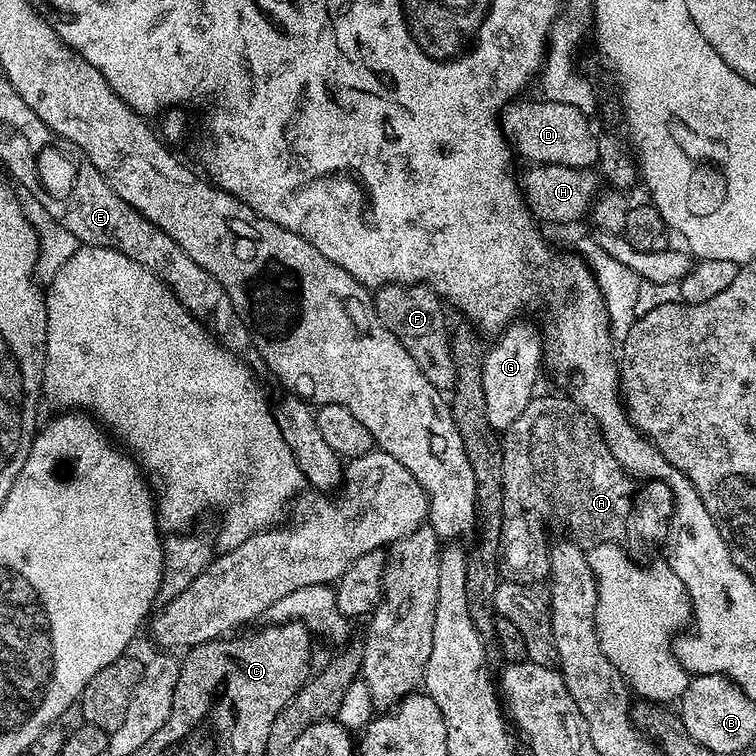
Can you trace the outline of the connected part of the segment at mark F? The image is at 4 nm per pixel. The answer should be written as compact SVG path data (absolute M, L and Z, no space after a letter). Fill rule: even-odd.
M385 288L375 289L374 303L378 318L406 346L406 354L418 362L418 370L439 392L448 394L456 387L455 364L451 354L450 327L444 321L444 308L434 290L424 288Z

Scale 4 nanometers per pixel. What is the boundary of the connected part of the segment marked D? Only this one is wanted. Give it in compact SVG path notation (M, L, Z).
M517 98L502 109L500 114L500 129L508 137L509 145L514 149L517 157L525 156L532 160L533 165L557 164L567 168L592 168L598 161L598 146L600 136L592 129L593 117L587 112L578 110L578 106L566 106L563 102L554 102L537 98L537 100L524 100Z

